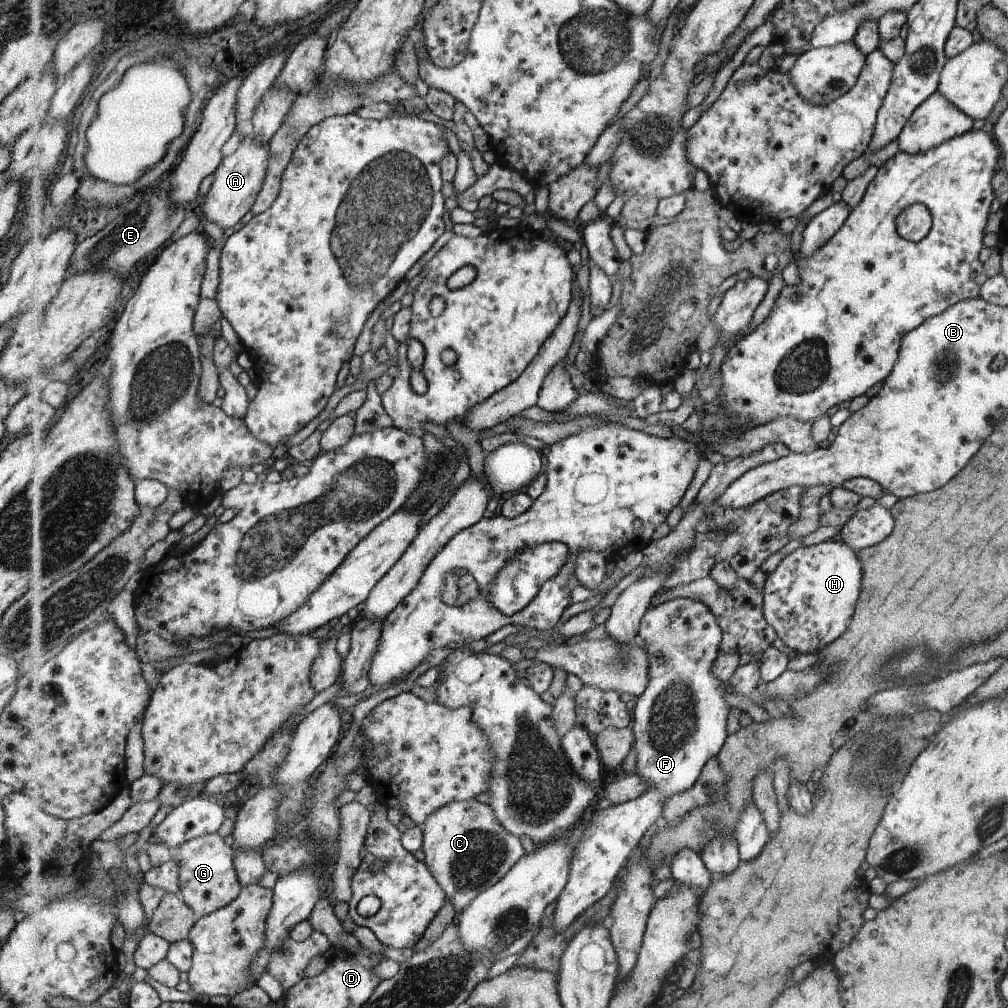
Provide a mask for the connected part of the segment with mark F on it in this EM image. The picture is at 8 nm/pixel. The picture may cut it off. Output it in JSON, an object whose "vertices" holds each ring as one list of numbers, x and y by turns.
{"vertices":[[685,597,665,601,661,606,647,611,639,635,645,642,650,660,650,681,645,692,636,700,632,730,636,738,636,772,647,779,652,787,638,799,605,809,600,808,591,820,586,837,578,846,572,861,570,880,556,900,551,921,558,933,566,931,590,906,609,894,623,865,639,846,645,833,651,826,662,822,666,800,674,794,690,789,699,780,703,767,711,758,718,756,730,735,728,716,735,699,731,696,729,687,724,690,721,688,722,680,712,671,722,645,723,630,710,606]]}

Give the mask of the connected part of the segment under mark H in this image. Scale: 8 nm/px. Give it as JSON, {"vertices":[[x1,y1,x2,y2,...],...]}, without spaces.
{"vertices":[[835,537,818,545,801,547,789,553,778,565,775,572,767,576,764,591,764,615,767,622,775,628,778,638,789,650,796,653,811,654,823,650,829,642,843,636,851,624,861,594,863,570,858,553,841,538]]}

